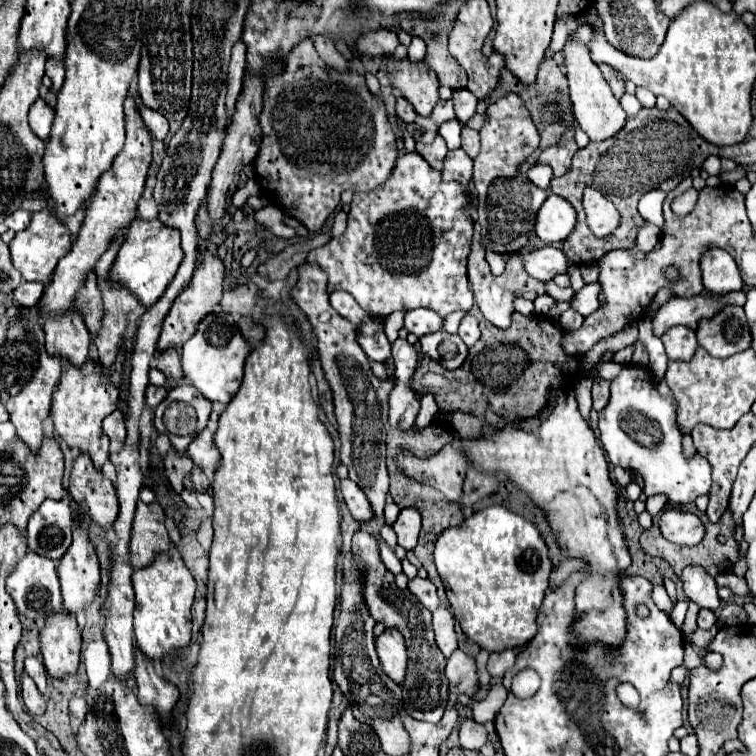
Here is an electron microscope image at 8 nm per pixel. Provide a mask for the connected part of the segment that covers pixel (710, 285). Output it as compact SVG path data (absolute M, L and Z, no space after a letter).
M709 249L701 257L703 287L711 293L731 293L743 289L743 281L733 257L723 249Z

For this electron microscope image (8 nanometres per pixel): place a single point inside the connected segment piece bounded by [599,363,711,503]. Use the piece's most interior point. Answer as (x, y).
(652, 448)

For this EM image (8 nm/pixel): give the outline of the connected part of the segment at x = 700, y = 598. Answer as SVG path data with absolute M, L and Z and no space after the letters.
M687 567L683 571L683 589L685 589L685 595L697 603L699 607L705 607L705 609L719 609L721 601L719 601L719 595L717 595L717 583L715 579L701 567Z

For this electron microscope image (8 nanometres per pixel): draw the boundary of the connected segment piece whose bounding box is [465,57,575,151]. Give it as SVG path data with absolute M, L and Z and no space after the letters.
M547 57L547 59L541 63L539 73L537 73L537 81L535 81L533 85L529 85L529 87L527 87L527 85L523 85L517 77L513 77L513 73L511 73L511 71L501 69L499 83L497 83L495 91L489 95L489 99L479 101L479 105L477 105L477 113L475 113L475 115L473 115L473 117L471 117L465 125L469 125L471 129L479 129L479 127L483 125L487 105L489 105L489 103L493 103L497 97L503 97L503 95L507 95L507 93L517 93L517 95L521 97L521 101L525 103L527 111L531 113L531 119L533 119L533 123L535 123L535 127L537 127L537 131L539 131L539 135L541 135L539 151L543 151L545 147L551 147L551 145L559 143L561 133L563 133L565 129L569 129L569 127L573 127L573 125L575 125L575 123L573 123L575 119L573 119L573 115L569 113L571 101L569 101L567 77L563 77L563 71L559 69L559 65L557 65L551 57Z

